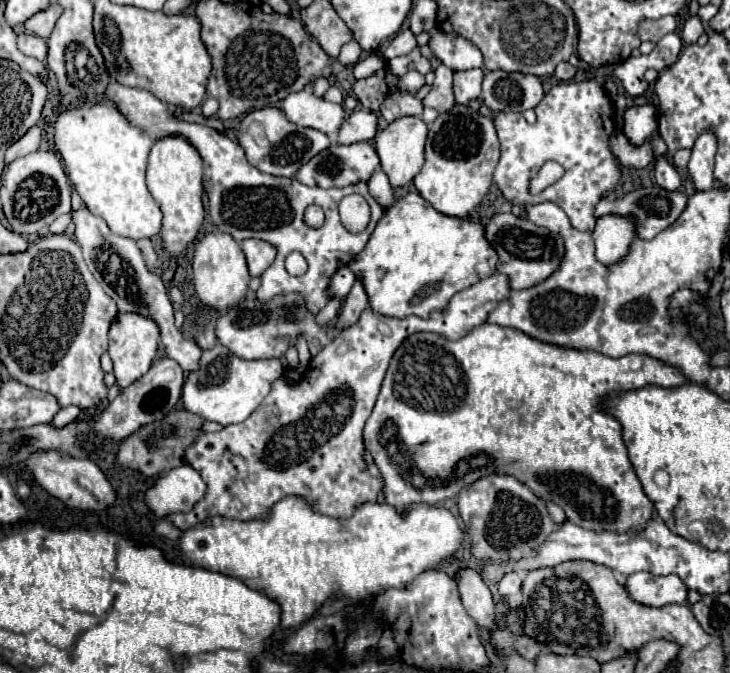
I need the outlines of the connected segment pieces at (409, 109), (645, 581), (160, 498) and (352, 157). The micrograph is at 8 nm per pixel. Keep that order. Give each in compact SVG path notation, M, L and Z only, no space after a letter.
M393 92L387 96L387 100L383 100L381 108L379 108L381 116L387 122L393 122L405 114L409 116L421 116L423 112L423 104L419 98L407 94L407 92Z
M649 572L631 574L625 580L625 588L631 598L643 598L643 604L665 606L671 602L683 604L687 600L687 588L679 576L653 576Z
M183 464L157 478L155 484L145 492L145 502L157 518L165 518L173 512L191 512L203 496L203 478L197 470Z
M355 142L355 144L337 144L329 146L327 150L319 152L315 158L311 158L299 172L297 180L307 186L321 186L321 188L345 188L357 182L369 182L373 172L381 166L381 160L377 156L377 150L371 142Z

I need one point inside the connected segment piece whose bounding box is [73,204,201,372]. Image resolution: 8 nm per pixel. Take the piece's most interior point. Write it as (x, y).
(117, 264)

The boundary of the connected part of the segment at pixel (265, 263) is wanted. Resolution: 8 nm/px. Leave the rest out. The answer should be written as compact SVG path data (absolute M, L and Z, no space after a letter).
M243 240L241 242L245 258L247 258L247 266L249 266L249 274L251 276L261 276L261 272L265 272L265 268L269 268L269 264L273 264L277 250L273 248L273 244L265 242L265 240Z

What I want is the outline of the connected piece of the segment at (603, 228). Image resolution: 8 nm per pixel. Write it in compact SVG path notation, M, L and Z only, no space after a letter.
M601 216L593 230L597 260L605 266L621 262L637 238L637 228L629 216Z

